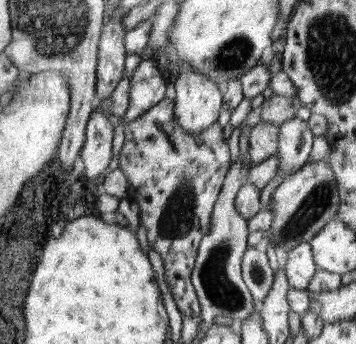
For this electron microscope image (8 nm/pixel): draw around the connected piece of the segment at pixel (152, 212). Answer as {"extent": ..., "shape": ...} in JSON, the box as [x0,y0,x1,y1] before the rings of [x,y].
{"extent":[120,98,230,316],"shape":[[[165,98],[138,119],[124,127],[124,145],[120,153],[120,171],[131,183],[126,197],[140,208],[140,225],[146,229],[148,245],[164,260],[169,289],[183,316],[200,316],[201,303],[192,287],[190,273],[193,273],[194,261],[197,261],[200,239],[205,238],[210,227],[214,204],[221,192],[228,168],[230,168],[230,146],[224,139],[223,128],[214,123],[200,133],[188,133],[174,119],[174,100]]]}

